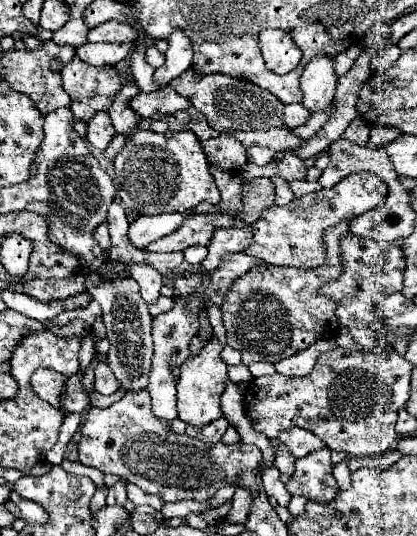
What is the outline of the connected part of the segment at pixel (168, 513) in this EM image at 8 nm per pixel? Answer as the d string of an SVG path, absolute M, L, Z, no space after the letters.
M183 500L183 502L167 502L167 504L163 504L161 514L169 520L169 518L173 518L173 516L185 518L189 512L203 512L203 510L207 510L207 504L205 504L205 502Z

